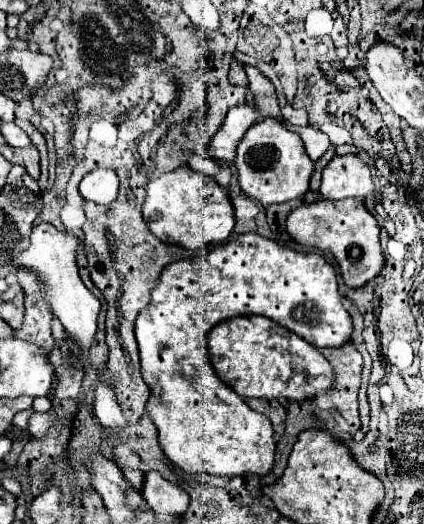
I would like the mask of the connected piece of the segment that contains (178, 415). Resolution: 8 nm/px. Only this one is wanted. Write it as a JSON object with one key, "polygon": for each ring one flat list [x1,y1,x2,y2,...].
{"polygon":[[255,232,239,234,197,260,177,260,169,264,151,292,149,306,137,316,135,336,141,352,141,374,151,390,147,412,159,430,159,444,165,456,185,472,229,478,247,472,265,476,273,466,275,432,269,418,251,410,239,394,221,382,209,358,199,348,199,336,207,336,219,322,251,314,275,320,315,348,337,348,351,338,353,330,351,316,341,304,335,270,321,254,293,252]]}

